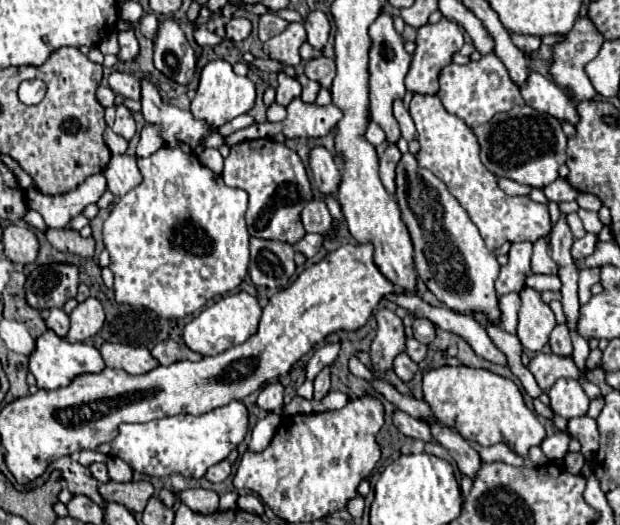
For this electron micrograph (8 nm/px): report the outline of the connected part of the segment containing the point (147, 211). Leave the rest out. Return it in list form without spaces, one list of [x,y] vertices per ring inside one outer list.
[[[160,147],[150,157],[138,159],[144,181],[128,191],[112,207],[104,221],[104,245],[110,253],[116,301],[146,307],[164,319],[180,319],[200,311],[216,295],[234,291],[248,273],[248,229],[244,221],[248,195],[226,187],[196,155],[180,149]]]

